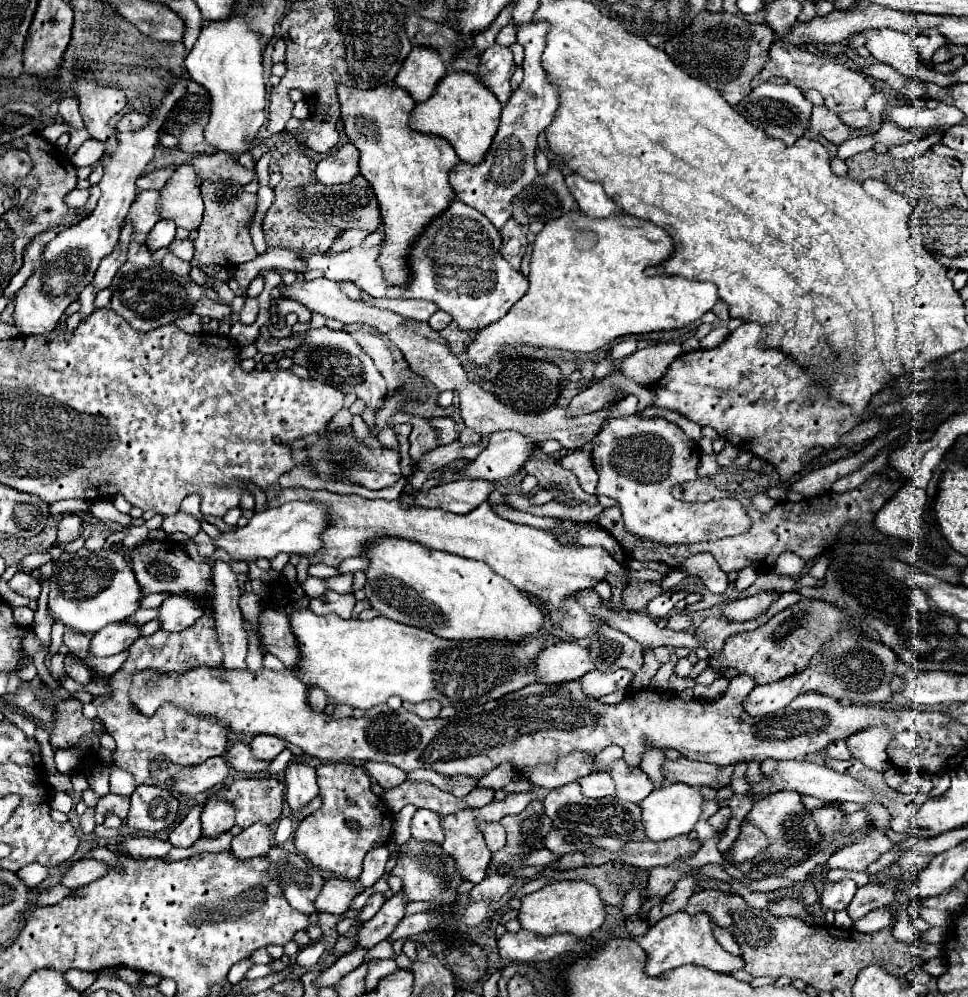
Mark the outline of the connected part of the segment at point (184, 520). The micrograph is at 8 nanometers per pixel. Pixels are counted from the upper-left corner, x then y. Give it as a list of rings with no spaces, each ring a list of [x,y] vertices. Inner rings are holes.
[[[176,512],[176,514],[164,518],[164,522],[162,522],[162,530],[168,532],[168,534],[184,532],[184,534],[188,534],[188,536],[196,536],[198,530],[200,530],[200,522],[198,522],[196,518],[192,518],[190,514]]]

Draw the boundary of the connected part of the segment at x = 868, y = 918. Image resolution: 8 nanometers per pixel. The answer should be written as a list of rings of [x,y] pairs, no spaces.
[[[888,906],[876,908],[876,910],[868,912],[866,916],[862,916],[860,920],[854,922],[854,928],[858,932],[878,932],[878,930],[888,928],[888,926],[892,926],[892,912]]]

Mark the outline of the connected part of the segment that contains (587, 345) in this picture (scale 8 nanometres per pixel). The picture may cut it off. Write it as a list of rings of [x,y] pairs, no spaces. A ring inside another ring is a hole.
[[[564,214],[556,220],[550,220],[536,236],[532,248],[528,294],[522,296],[522,300],[518,300],[502,320],[490,324],[474,338],[474,342],[468,346],[468,358],[476,364],[504,360],[512,356],[512,350],[518,344],[536,348],[560,348],[568,352],[594,352],[620,336],[678,330],[692,324],[694,320],[702,318],[702,314],[710,312],[718,302],[716,284],[694,282],[680,276],[646,276],[644,270],[668,260],[668,256],[672,256],[672,248],[674,244],[666,230],[648,220],[632,216],[598,220],[586,214]]]

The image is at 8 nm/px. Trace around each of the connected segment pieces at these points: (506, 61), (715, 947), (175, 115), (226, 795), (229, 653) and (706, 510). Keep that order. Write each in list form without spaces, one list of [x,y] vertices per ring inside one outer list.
[[[494,44],[480,56],[478,80],[484,82],[484,86],[488,86],[494,96],[498,96],[498,102],[502,106],[508,102],[508,96],[512,94],[510,88],[512,70],[516,70],[516,64],[512,60],[510,48],[506,46]]]
[[[676,912],[676,914],[660,920],[644,936],[638,936],[634,940],[648,952],[648,964],[644,968],[648,976],[664,974],[682,964],[704,966],[716,974],[732,974],[736,970],[744,968],[742,956],[732,956],[716,942],[716,938],[712,936],[712,928],[710,928],[710,916],[704,912],[694,914],[694,916],[690,916],[686,912]]]
[[[190,82],[186,94],[174,104],[166,118],[164,132],[178,136],[176,148],[190,154],[214,154],[216,150],[204,140],[204,126],[210,116],[210,96],[200,84]]]
[[[240,778],[232,780],[228,786],[218,790],[210,798],[218,798],[232,804],[232,808],[236,810],[236,824],[240,828],[248,828],[256,822],[272,826],[280,820],[284,812],[286,788],[280,780],[274,778]]]
[[[216,560],[214,562],[214,600],[212,600],[212,616],[214,616],[214,622],[216,622],[216,636],[218,636],[218,642],[222,646],[222,652],[224,652],[224,668],[246,668],[246,650],[248,650],[248,640],[246,640],[246,632],[242,630],[242,612],[240,612],[240,606],[238,606],[238,600],[240,600],[240,588],[238,588],[238,580],[236,580],[236,574],[232,572],[230,564],[222,562],[222,560]]]
[[[640,414],[612,418],[602,424],[592,444],[592,462],[600,476],[596,494],[610,496],[620,504],[624,524],[632,534],[662,544],[692,544],[748,532],[750,518],[738,500],[690,504],[672,496],[674,484],[696,480],[700,462],[696,444],[676,424]]]

